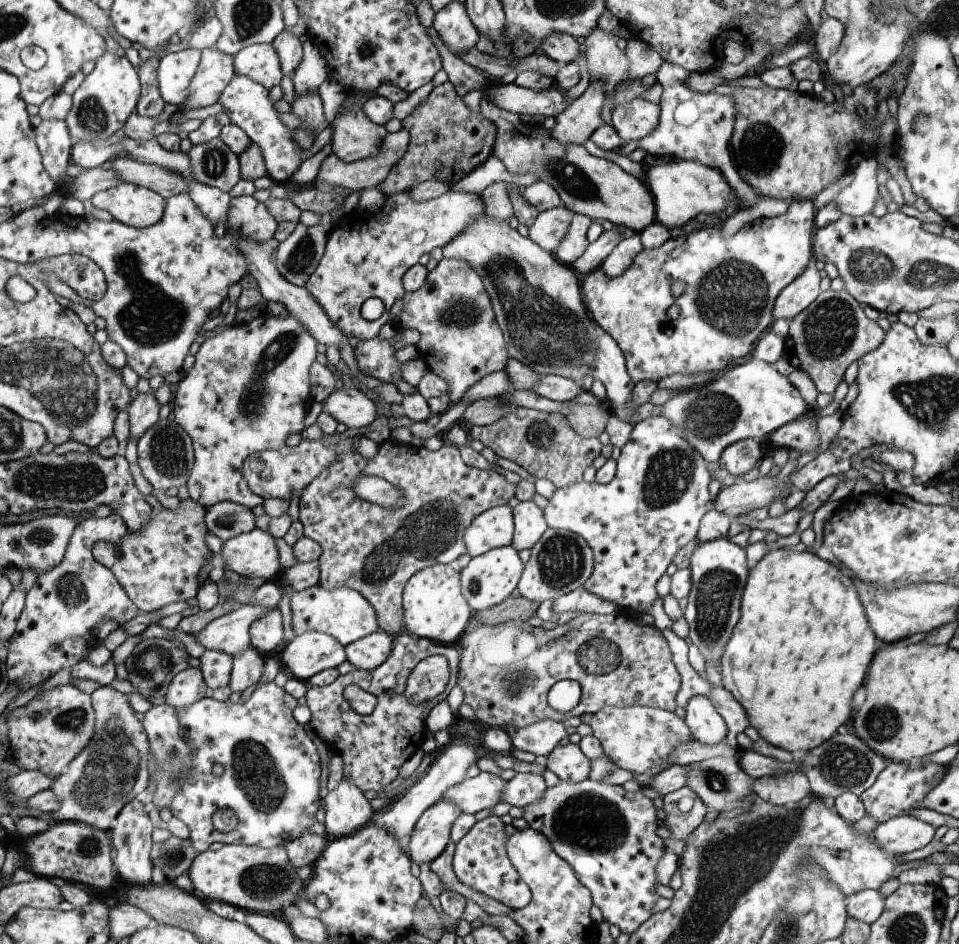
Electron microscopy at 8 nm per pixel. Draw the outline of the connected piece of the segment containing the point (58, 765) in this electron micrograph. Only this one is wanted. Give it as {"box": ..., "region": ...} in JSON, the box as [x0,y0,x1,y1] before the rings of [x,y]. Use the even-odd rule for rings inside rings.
{"box":[6,683,96,778],"region":[[[67,683],[44,690],[29,703],[15,707],[6,717],[8,747],[14,750],[14,762],[24,771],[38,770],[58,778],[88,746],[96,734],[96,710],[92,696]]]}

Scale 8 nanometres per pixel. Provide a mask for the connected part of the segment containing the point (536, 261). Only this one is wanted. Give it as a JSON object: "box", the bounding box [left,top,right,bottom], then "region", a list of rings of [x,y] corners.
{"box":[442,210,603,384],"region":[[[485,210],[442,248],[442,256],[466,260],[482,276],[512,359],[534,367],[534,372],[543,377],[560,375],[581,384],[585,376],[592,376],[603,330],[588,320],[576,269],[562,264],[530,237],[522,236],[509,222],[486,216]]]}

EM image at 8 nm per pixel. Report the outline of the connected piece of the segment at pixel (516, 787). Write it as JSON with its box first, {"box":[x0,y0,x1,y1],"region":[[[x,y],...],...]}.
{"box":[502,773,546,806],"region":[[[518,773],[508,781],[505,798],[502,802],[508,802],[512,806],[532,806],[542,800],[546,792],[546,783],[543,776],[538,774]]]}

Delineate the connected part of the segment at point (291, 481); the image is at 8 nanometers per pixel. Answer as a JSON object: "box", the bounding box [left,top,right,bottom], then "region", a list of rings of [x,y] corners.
{"box":[242,435,355,500],"region":[[[323,435],[320,440],[304,440],[295,447],[286,445],[280,450],[265,450],[250,454],[244,460],[242,476],[248,482],[250,490],[258,496],[266,498],[282,498],[290,500],[290,496],[304,486],[309,486],[330,464],[340,460],[340,456],[355,452],[354,442],[351,438],[338,438],[334,442],[328,442],[330,436]]]}

